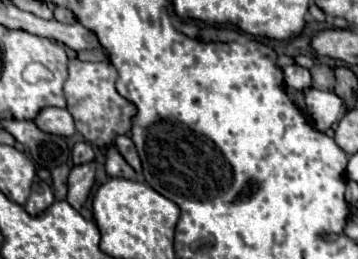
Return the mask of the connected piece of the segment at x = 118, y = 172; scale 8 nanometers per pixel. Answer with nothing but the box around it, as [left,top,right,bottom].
[106,147,136,179]

